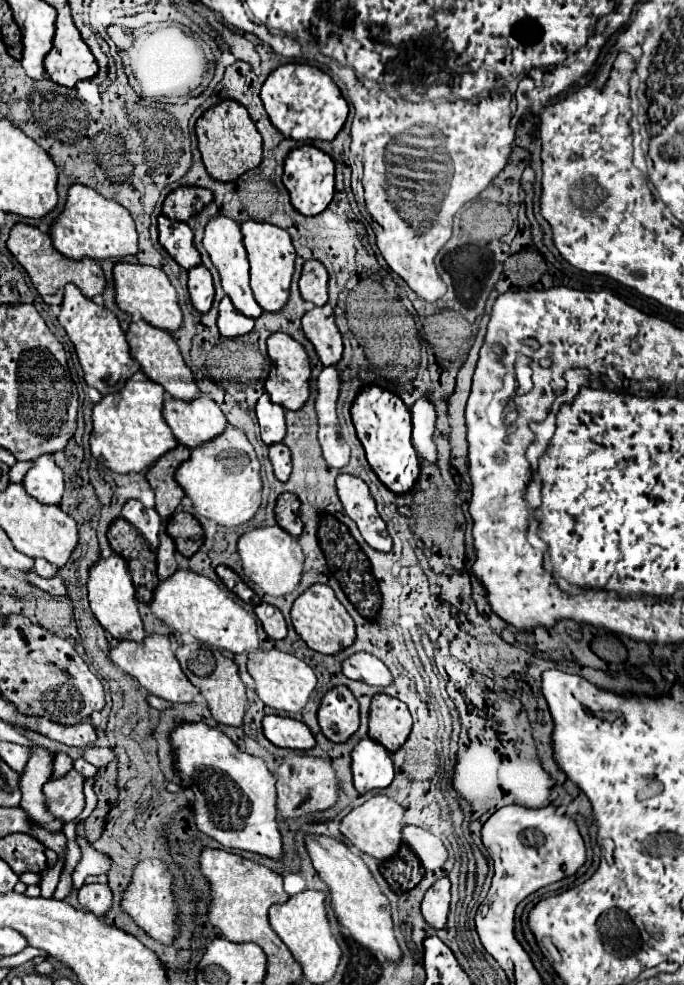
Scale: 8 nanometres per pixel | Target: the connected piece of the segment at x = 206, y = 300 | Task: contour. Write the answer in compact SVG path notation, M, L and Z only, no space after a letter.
M202 264L188 270L188 292L190 292L192 306L198 312L204 314L210 310L212 300L214 300L212 298L212 276Z

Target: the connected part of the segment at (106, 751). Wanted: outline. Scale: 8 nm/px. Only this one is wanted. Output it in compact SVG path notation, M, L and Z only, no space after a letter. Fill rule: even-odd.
M86 746L82 758L90 764L94 764L96 768L106 766L110 760L114 760L114 752L110 748L98 748L98 746Z

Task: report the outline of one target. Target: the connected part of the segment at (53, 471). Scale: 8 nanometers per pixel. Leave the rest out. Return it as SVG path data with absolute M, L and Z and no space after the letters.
M40 456L32 460L32 468L26 472L22 486L34 498L44 504L60 504L64 492L62 470L50 460L50 456Z

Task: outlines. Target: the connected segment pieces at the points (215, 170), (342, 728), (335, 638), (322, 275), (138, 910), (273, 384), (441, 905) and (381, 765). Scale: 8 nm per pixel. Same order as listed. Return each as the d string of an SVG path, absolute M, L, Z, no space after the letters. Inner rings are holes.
M222 100L208 108L196 122L198 150L208 174L216 180L230 182L262 162L262 136L258 134L248 110L236 100Z
M334 686L322 696L318 724L322 734L332 742L346 742L358 730L358 702L346 686Z
M312 584L308 590L304 590L292 604L290 610L290 620L298 636L316 652L322 654L336 654L350 646L356 638L354 632L354 620L346 612L346 608L338 602L334 596L334 590L324 584Z
M308 260L300 274L300 294L306 302L314 306L324 306L328 302L328 272L318 260Z
M146 860L138 862L132 874L132 882L124 892L122 908L128 913L136 924L140 924L152 938L156 938L162 944L170 944L174 940L174 934L178 930L176 926L176 908L172 898L172 876L166 870L164 860ZM150 918L150 920L146 920Z
M274 332L274 336L270 336L268 344L268 356L272 360L272 368L270 374L264 382L266 394L270 396L272 402L284 406L286 410L298 410L302 408L302 404L308 398L308 380L310 380L310 362L306 356L306 350L300 342L296 342L292 336L286 336L284 332Z
M440 878L424 894L424 900L420 906L422 916L432 928L442 928L446 924L448 906L450 906L450 880Z
M368 736L362 738L352 750L352 776L354 788L360 794L366 794L368 790L376 788L386 788L394 778L390 752L378 746L376 740Z

